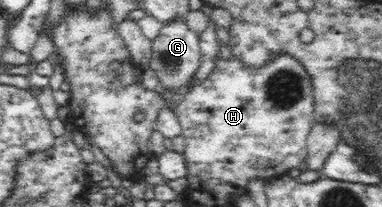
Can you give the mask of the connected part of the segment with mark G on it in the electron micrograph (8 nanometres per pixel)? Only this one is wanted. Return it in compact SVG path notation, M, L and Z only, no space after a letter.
M170 20L165 23L161 28L159 35L153 39L151 60L148 67L152 68L154 75L158 76L160 84L164 89L169 92L177 90L182 85L189 85L189 89L193 86L190 85L192 74L200 67L201 62L201 49L199 47L199 37L190 30L184 20Z

